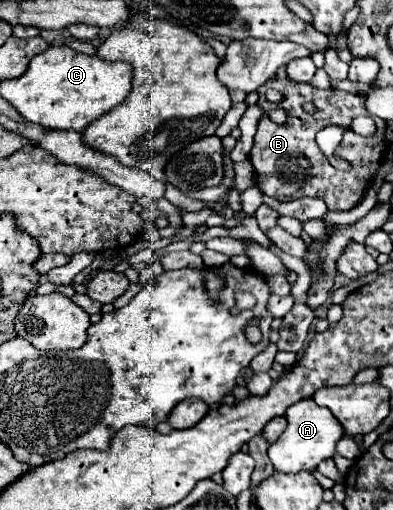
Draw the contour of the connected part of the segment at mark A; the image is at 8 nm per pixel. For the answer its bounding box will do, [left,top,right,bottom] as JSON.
[269,398,345,474]

